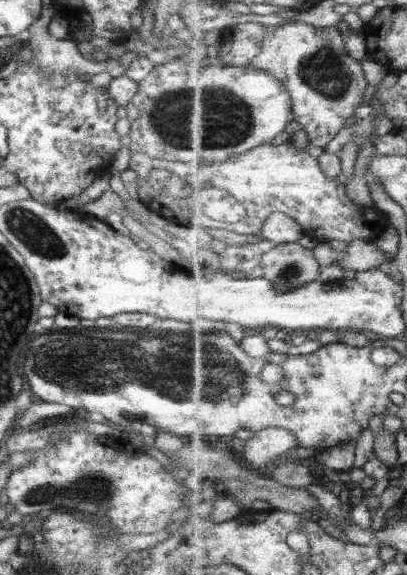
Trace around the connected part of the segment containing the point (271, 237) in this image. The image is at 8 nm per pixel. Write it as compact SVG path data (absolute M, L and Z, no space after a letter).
M273 212L264 223L262 236L268 245L298 243L306 236L305 230L288 213Z

